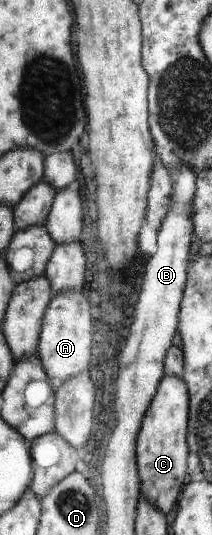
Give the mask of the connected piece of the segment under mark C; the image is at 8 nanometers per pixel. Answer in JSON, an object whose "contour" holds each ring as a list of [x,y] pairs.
{"contour":[[[164,376],[159,390],[145,415],[136,453],[141,477],[141,493],[165,516],[175,506],[187,476],[189,428],[189,391],[185,382],[177,376]]]}

